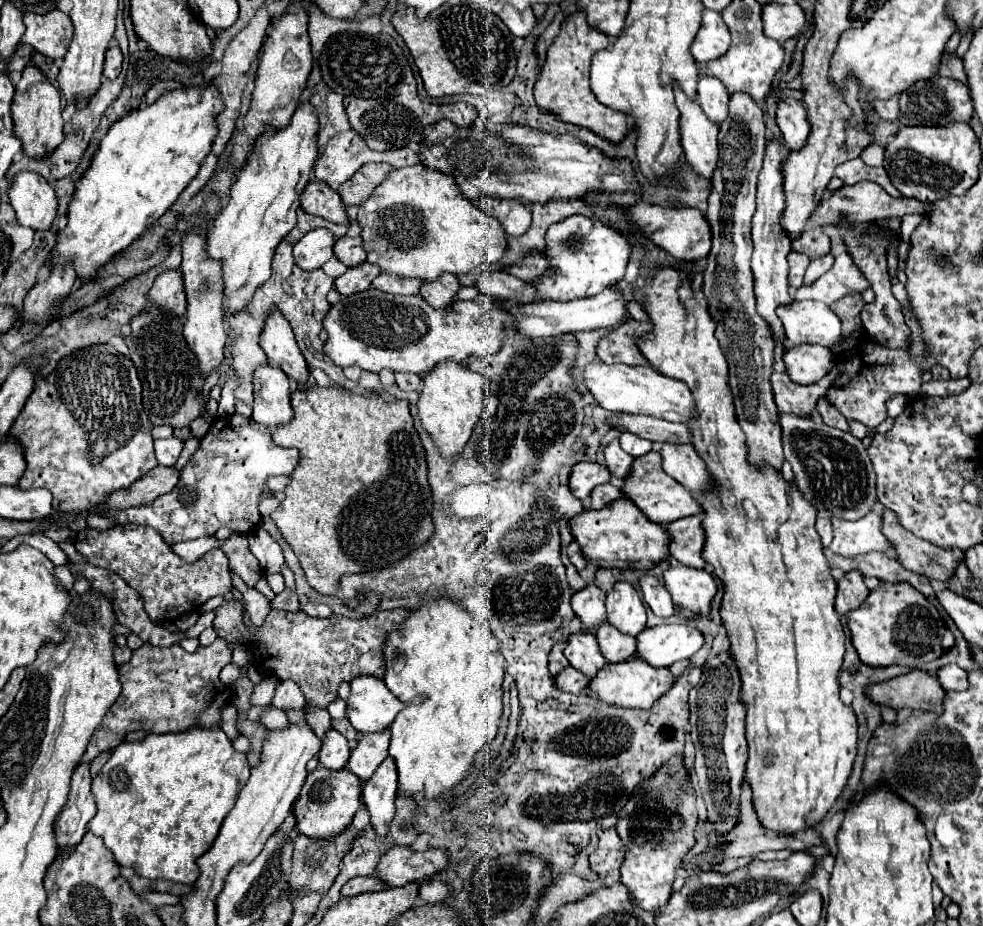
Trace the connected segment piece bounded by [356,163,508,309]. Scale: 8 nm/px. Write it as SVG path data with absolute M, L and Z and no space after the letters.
M420 163L390 171L388 177L372 191L372 195L358 207L356 221L362 227L362 249L368 255L366 261L376 263L384 273L422 279L420 295L434 309L442 309L444 305L456 301L456 291L460 289L456 275L470 273L478 269L480 263L496 263L508 251L504 239L506 233L500 229L500 223L492 221L486 213L480 213L480 209L476 209L476 205L462 195L450 175Z

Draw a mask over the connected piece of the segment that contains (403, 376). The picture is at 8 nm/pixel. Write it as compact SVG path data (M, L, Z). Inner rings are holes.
M394 373L394 377L396 377L396 385L402 391L418 391L422 385L422 377L414 373Z

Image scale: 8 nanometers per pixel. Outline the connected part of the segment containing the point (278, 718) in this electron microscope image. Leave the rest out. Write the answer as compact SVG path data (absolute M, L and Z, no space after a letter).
M272 703L264 707L264 713L260 717L262 725L266 725L268 729L282 729L284 725L288 725L288 717L282 709L274 709Z

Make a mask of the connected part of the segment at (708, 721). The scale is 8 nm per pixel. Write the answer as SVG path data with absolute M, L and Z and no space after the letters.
M730 653L712 655L702 669L700 683L690 691L690 725L692 725L692 741L696 745L696 763L694 773L698 777L698 785L706 803L706 821L712 825L714 835L732 833L738 823L738 805L742 795L744 769L748 761L748 745L744 735L744 705L738 701L740 697L740 675L736 675L736 665L730 659Z

